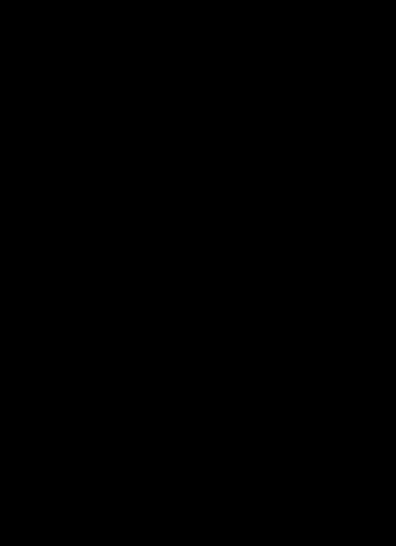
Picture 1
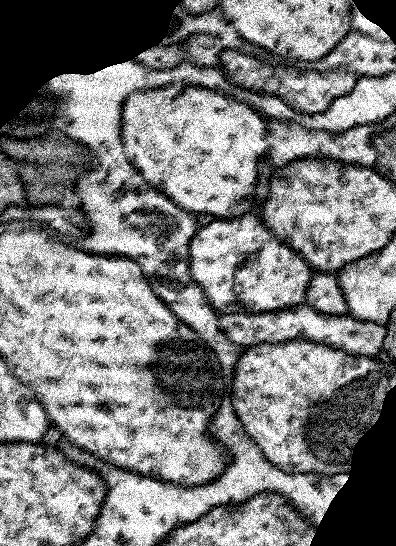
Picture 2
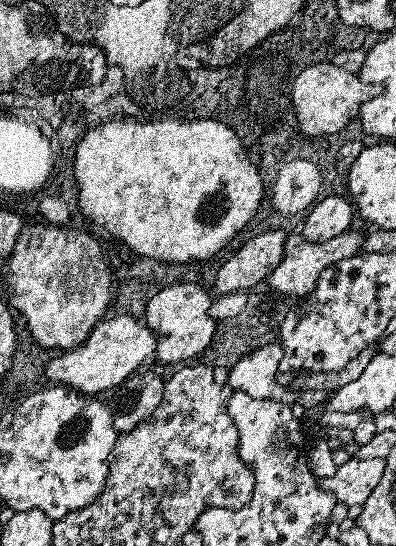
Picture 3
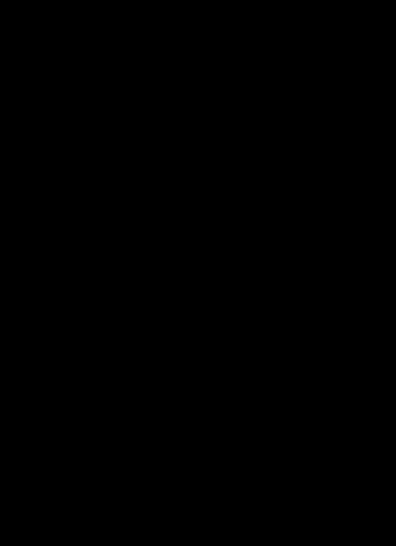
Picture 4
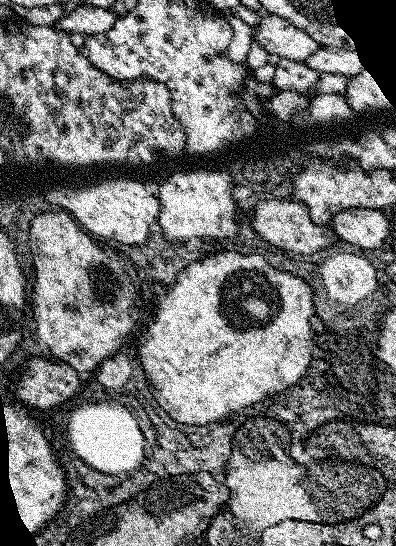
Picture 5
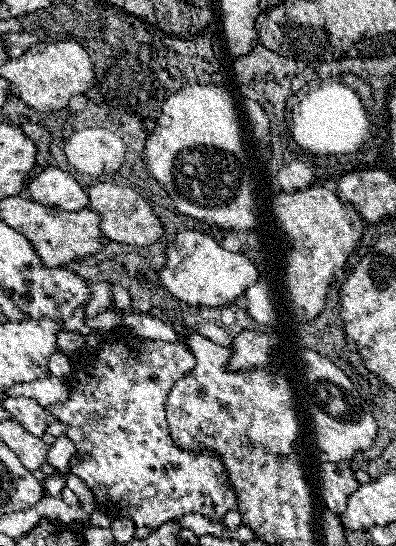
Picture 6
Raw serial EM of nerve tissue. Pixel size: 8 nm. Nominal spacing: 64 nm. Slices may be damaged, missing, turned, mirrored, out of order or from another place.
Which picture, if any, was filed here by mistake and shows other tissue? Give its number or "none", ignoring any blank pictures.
2

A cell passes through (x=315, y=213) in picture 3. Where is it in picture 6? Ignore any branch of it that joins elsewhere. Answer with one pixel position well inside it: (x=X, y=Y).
(x=53, y=188)

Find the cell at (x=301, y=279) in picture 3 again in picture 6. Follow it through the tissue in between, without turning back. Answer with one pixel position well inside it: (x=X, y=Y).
(x=61, y=238)

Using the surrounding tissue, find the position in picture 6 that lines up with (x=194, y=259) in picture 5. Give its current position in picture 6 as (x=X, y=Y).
(x=243, y=230)

